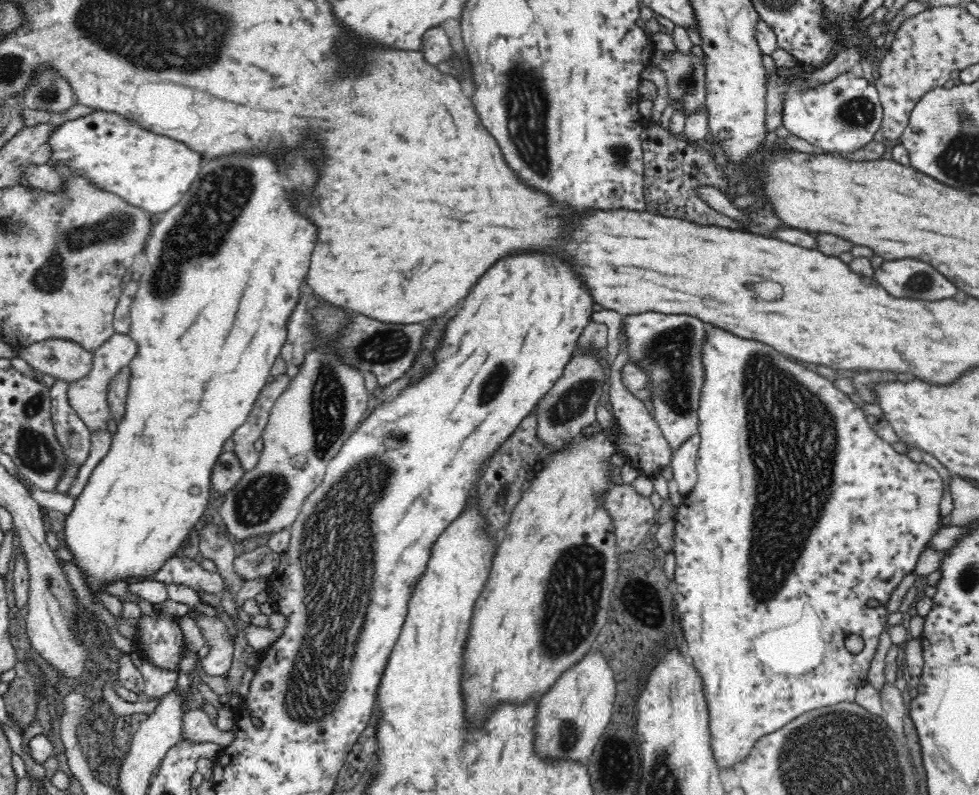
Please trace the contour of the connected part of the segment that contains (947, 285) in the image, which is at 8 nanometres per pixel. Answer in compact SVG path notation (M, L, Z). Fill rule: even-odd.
M920 260L884 261L874 269L874 280L895 298L936 302L952 299L956 285ZM924 272L930 272L924 276ZM932 280L932 282L930 282Z

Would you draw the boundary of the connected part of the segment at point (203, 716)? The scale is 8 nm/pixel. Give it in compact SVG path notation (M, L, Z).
M197 705L183 714L180 741L192 743L214 742L227 747L233 739L232 730L223 731L212 724L212 719Z

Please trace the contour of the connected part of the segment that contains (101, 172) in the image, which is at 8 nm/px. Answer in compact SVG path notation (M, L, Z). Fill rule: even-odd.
M94 111L63 122L49 138L50 164L65 162L71 172L85 172L92 184L114 192L149 214L166 212L180 200L200 172L202 158L182 142L142 128L115 112Z

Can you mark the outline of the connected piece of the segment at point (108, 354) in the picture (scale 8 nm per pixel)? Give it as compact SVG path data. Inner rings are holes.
M123 333L112 335L103 345L100 345L93 353L94 362L92 370L80 380L71 382L67 390L67 397L69 405L74 409L74 412L84 420L84 425L90 431L106 429L106 423L110 418L110 411L108 410L108 401L106 401L106 394L108 394L108 382L112 380L112 376L118 374L118 370L129 366L132 358L136 357L138 345L136 341L130 336Z

